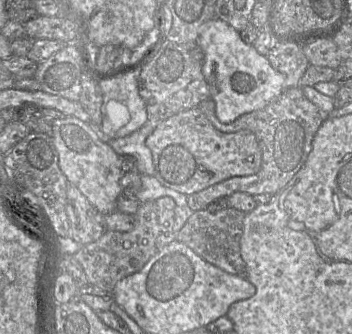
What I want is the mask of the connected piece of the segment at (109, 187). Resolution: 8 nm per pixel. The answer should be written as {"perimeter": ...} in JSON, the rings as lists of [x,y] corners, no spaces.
{"perimeter":[[[65,116],[62,118],[57,118],[52,122],[52,131],[53,131],[53,135],[52,135],[52,139],[53,139],[53,143],[55,145],[55,148],[57,150],[58,153],[58,157],[59,157],[59,167],[61,169],[61,171],[63,172],[63,174],[66,176],[68,182],[72,185],[74,185],[75,187],[77,187],[80,192],[88,199],[88,201],[103,215],[108,215],[112,212],[114,212],[116,210],[116,200],[118,198],[118,196],[121,193],[121,187],[120,187],[120,178],[122,177],[123,173],[121,170],[121,165],[119,163],[119,155],[115,153],[115,151],[112,149],[112,147],[109,145],[108,140],[112,140],[112,139],[108,139],[104,136],[103,132],[101,132],[101,129],[99,129],[99,127],[93,127],[90,123],[84,122],[76,117],[73,116]]]}

